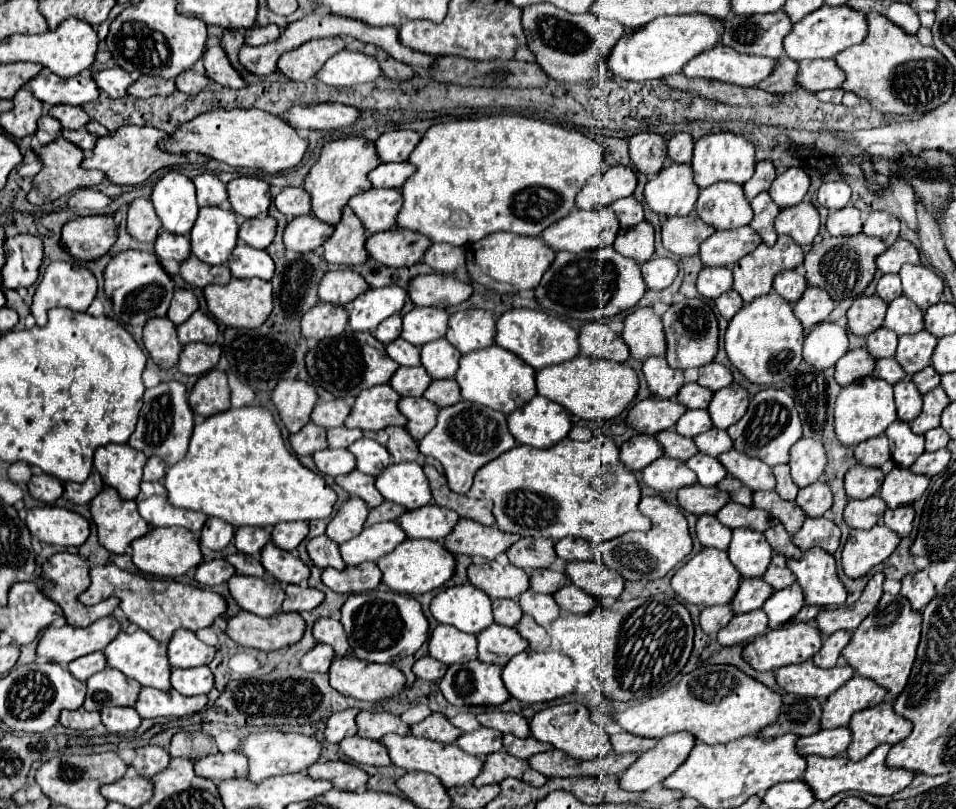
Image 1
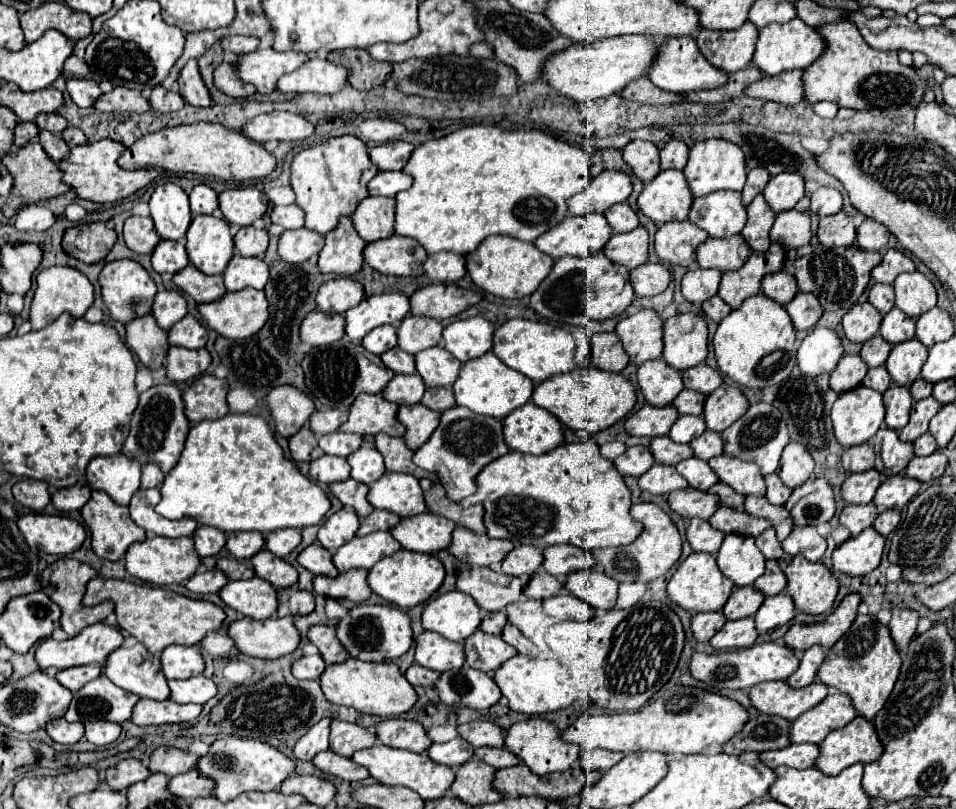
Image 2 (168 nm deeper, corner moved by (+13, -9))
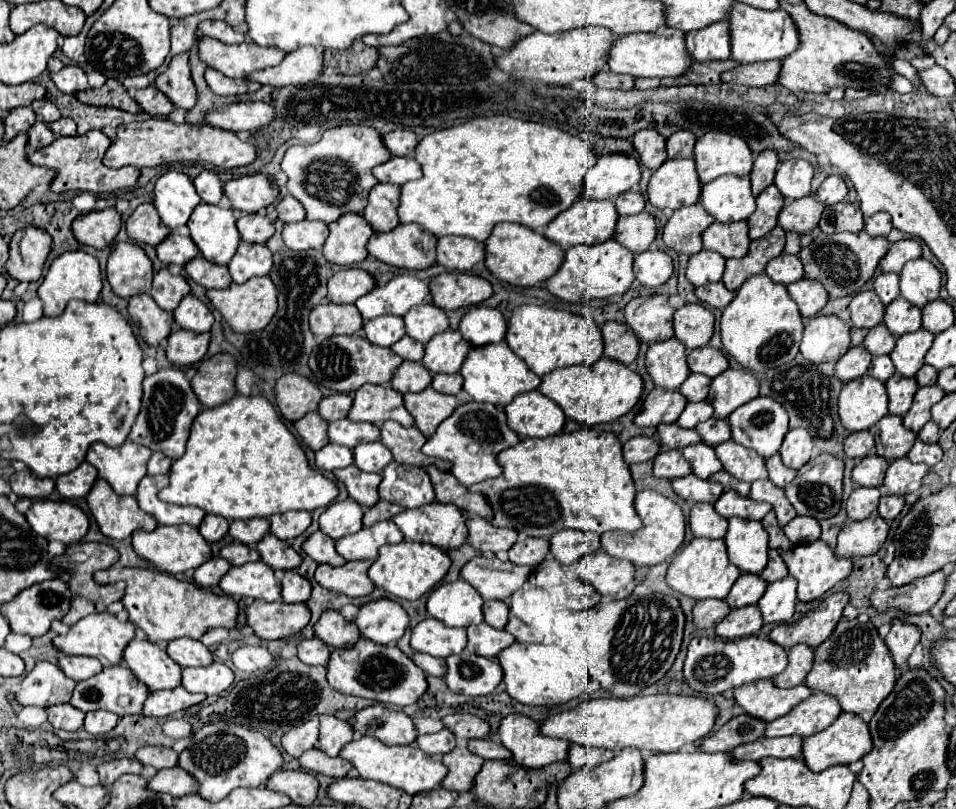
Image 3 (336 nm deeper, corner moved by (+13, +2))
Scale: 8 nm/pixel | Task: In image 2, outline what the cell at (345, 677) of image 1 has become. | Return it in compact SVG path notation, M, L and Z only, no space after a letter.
M347 658L341 664L327 666L321 674L321 690L331 704L351 706L363 714L375 714L381 718L399 716L409 712L417 702L417 694L413 686L405 680L399 668L391 662L361 662L355 658Z

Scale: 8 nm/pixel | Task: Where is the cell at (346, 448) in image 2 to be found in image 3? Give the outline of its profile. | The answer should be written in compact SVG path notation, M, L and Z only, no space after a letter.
M339 419L329 423L329 439L331 443L353 449L361 443L379 441L379 427L373 423L355 423L349 419Z

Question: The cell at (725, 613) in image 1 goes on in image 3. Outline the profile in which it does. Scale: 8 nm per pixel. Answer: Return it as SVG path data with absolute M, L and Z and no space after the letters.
M703 599L697 601L693 607L693 623L701 629L715 627L719 621L723 621L729 615L731 607L725 599Z

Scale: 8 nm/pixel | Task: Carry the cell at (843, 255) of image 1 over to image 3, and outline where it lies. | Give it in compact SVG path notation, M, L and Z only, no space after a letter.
M865 231L859 233L835 233L821 235L809 247L803 247L799 259L805 265L805 277L823 283L829 291L829 297L847 297L857 295L861 287L873 277L881 257L889 251L887 237L871 237Z

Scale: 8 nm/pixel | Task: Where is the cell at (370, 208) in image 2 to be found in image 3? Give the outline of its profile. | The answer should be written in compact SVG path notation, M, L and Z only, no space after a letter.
M379 183L371 189L363 217L375 231L393 231L399 225L399 193L401 187L391 183Z

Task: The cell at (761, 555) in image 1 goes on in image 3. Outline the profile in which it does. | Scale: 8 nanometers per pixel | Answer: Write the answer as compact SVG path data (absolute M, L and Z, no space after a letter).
M731 517L729 531L725 535L729 561L741 569L741 573L761 573L767 565L767 533L761 523Z

